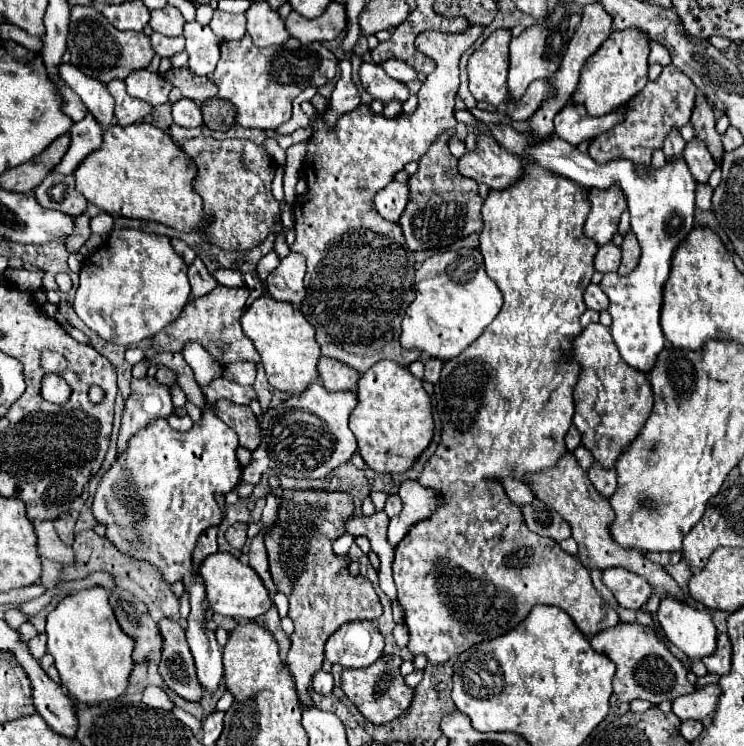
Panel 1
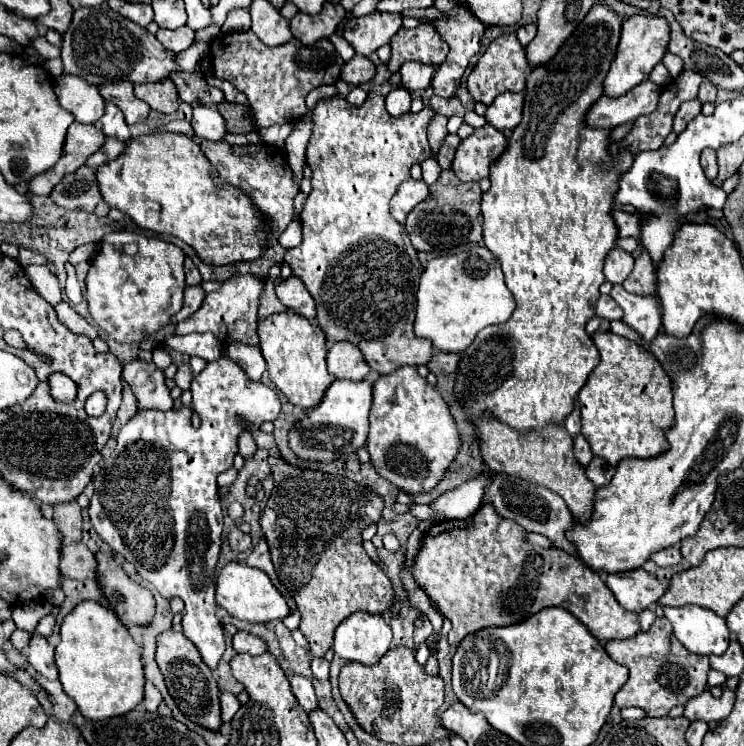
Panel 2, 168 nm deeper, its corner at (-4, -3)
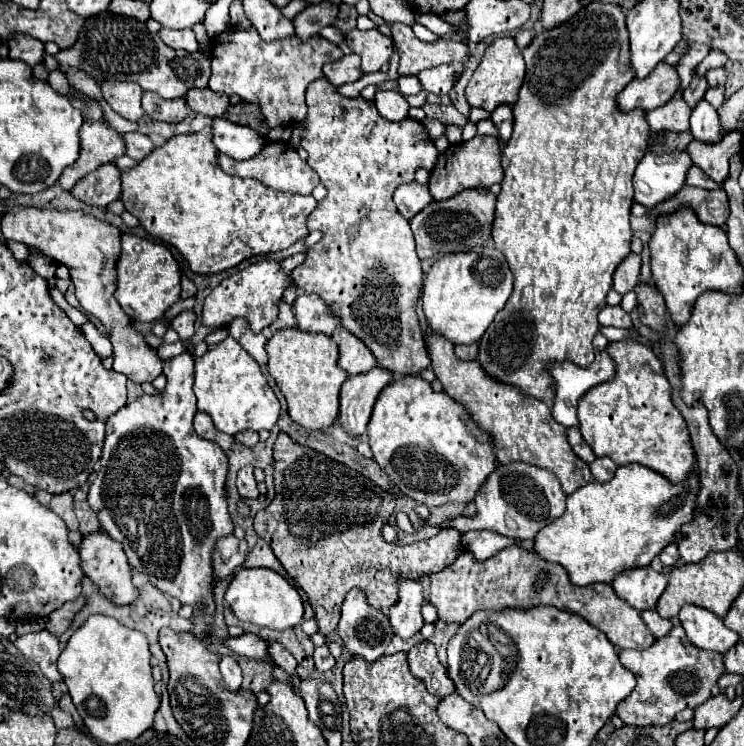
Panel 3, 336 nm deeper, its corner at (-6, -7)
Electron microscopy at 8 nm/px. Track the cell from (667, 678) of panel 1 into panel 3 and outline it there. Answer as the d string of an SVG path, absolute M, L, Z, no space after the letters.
M681 626L673 628L667 636L655 640L647 650L621 650L621 664L637 678L637 688L617 706L617 716L627 726L665 726L677 712L697 708L711 698L711 688L719 676L725 674L723 654L703 652L695 648Z

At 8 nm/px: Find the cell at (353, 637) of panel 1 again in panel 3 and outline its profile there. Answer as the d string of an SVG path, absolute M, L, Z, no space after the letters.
M353 588L347 592L343 606L341 606L341 620L339 620L339 634L343 640L343 646L353 654L353 656L363 656L367 662L375 662L377 658L383 656L385 648L389 646L393 638L393 628L387 620L387 614L383 610L373 608L367 602L367 594L359 588Z

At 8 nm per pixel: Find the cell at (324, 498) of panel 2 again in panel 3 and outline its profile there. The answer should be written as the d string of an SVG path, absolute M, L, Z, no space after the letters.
M281 432L277 436L273 448L273 464L275 464L275 498L267 508L255 514L255 532L261 536L275 552L287 574L305 590L311 606L315 608L315 618L319 622L319 632L329 636L339 622L341 602L351 588L363 588L367 592L369 602L377 610L387 610L397 602L397 586L399 578L417 580L421 576L429 576L431 572L439 572L451 564L461 548L461 534L453 528L441 530L437 536L421 542L411 542L405 546L387 544L381 536L383 526L389 522L389 516L395 508L395 498L373 484L369 478L361 476L357 470L331 460L329 456L315 452L307 446L301 446L289 438L289 434Z

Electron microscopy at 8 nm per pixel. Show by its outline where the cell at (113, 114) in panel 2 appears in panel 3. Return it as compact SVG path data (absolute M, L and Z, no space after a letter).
M129 132L123 138L125 138L125 144L127 144L127 156L137 160L137 162L141 162L155 148L151 138L141 134L141 132Z

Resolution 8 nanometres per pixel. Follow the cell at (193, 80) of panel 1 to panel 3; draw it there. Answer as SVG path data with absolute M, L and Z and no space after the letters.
M191 88L187 92L187 106L197 112L197 114L205 114L211 118L223 118L227 106L229 106L229 98L223 96L221 92L213 92L209 88Z

